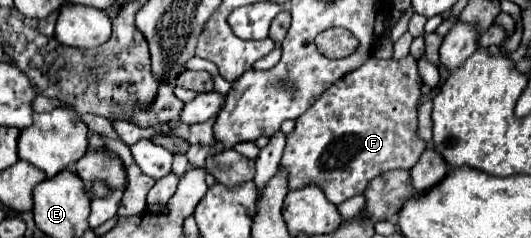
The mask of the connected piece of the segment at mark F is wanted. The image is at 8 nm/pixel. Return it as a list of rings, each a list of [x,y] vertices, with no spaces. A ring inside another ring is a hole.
[[[370,56],[362,68],[356,68],[338,80],[338,84],[332,84],[316,104],[296,120],[296,128],[286,138],[280,168],[288,174],[288,190],[314,184],[320,186],[326,198],[338,206],[356,194],[364,194],[368,182],[376,176],[396,168],[410,170],[426,150],[426,144],[416,136],[416,104],[420,98],[420,86],[416,60],[412,56],[402,60],[380,60]]]

